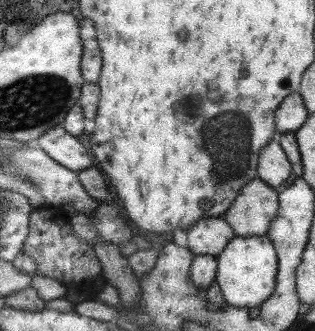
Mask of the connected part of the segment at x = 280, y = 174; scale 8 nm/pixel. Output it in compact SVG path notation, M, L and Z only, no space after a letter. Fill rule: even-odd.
M270 141L262 149L258 160L258 177L267 185L277 189L291 177L291 165L285 157L285 151L279 147L279 141Z

